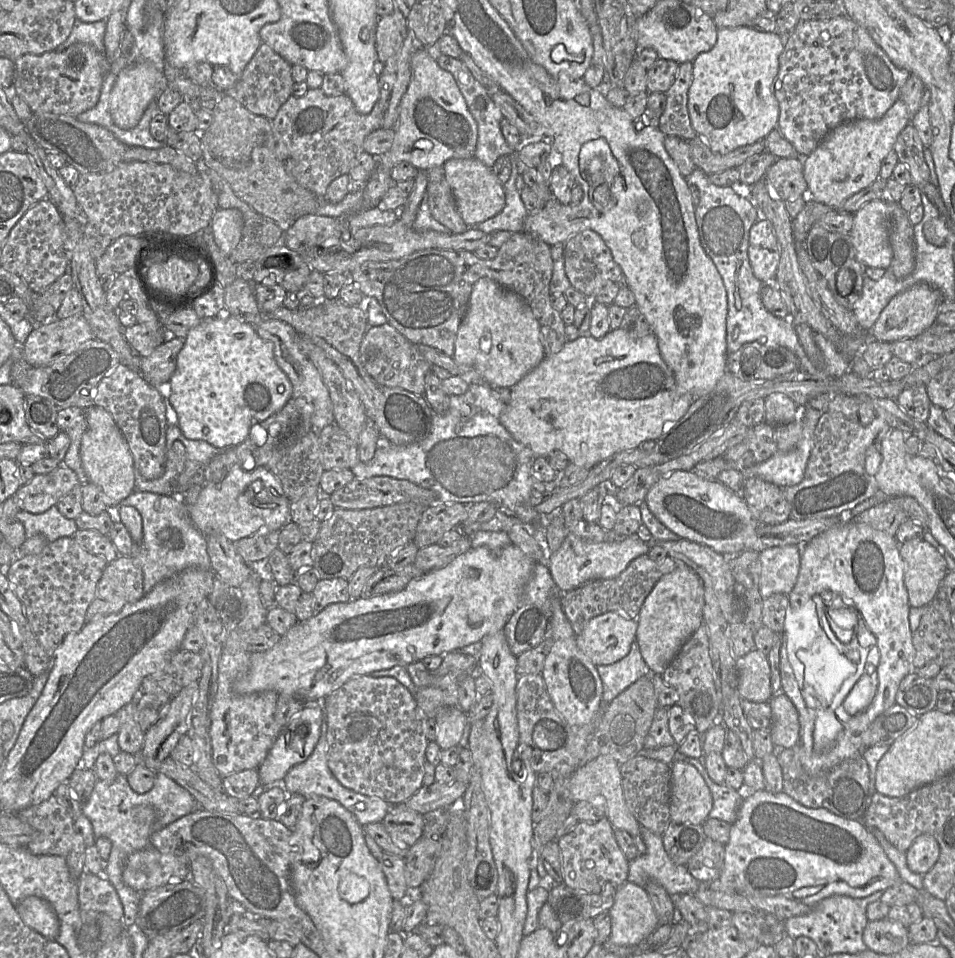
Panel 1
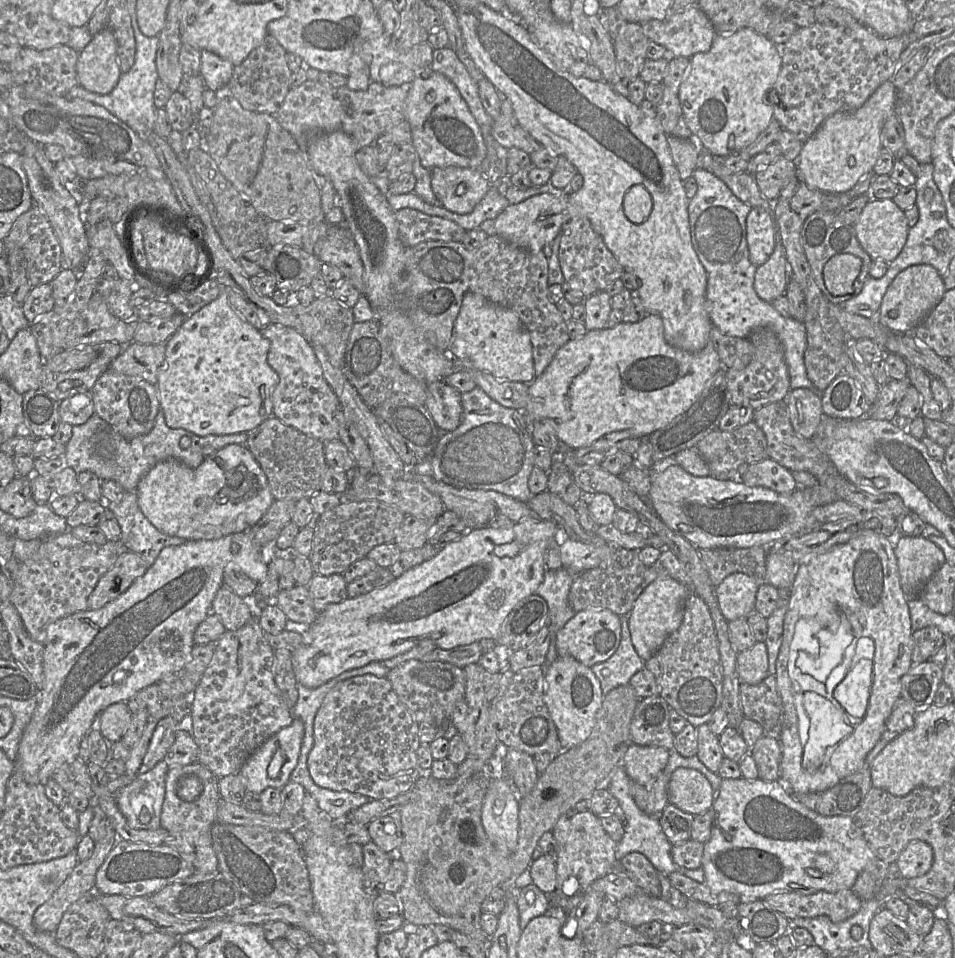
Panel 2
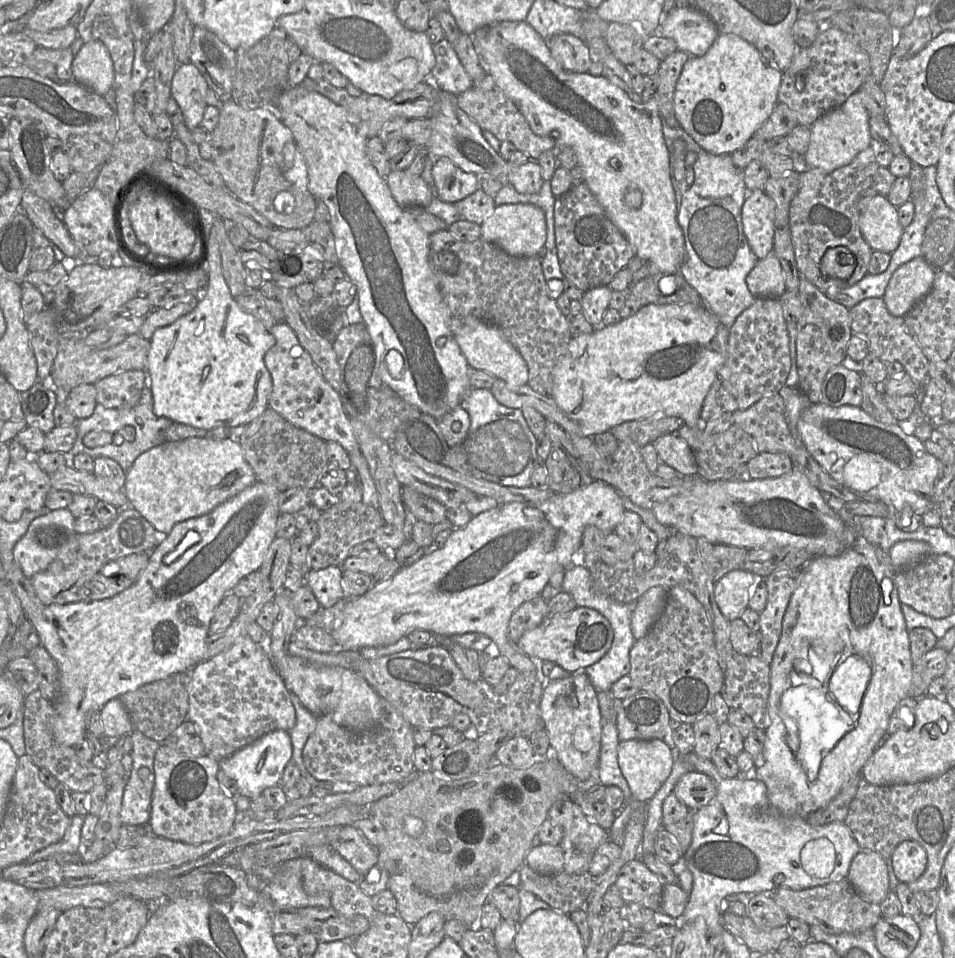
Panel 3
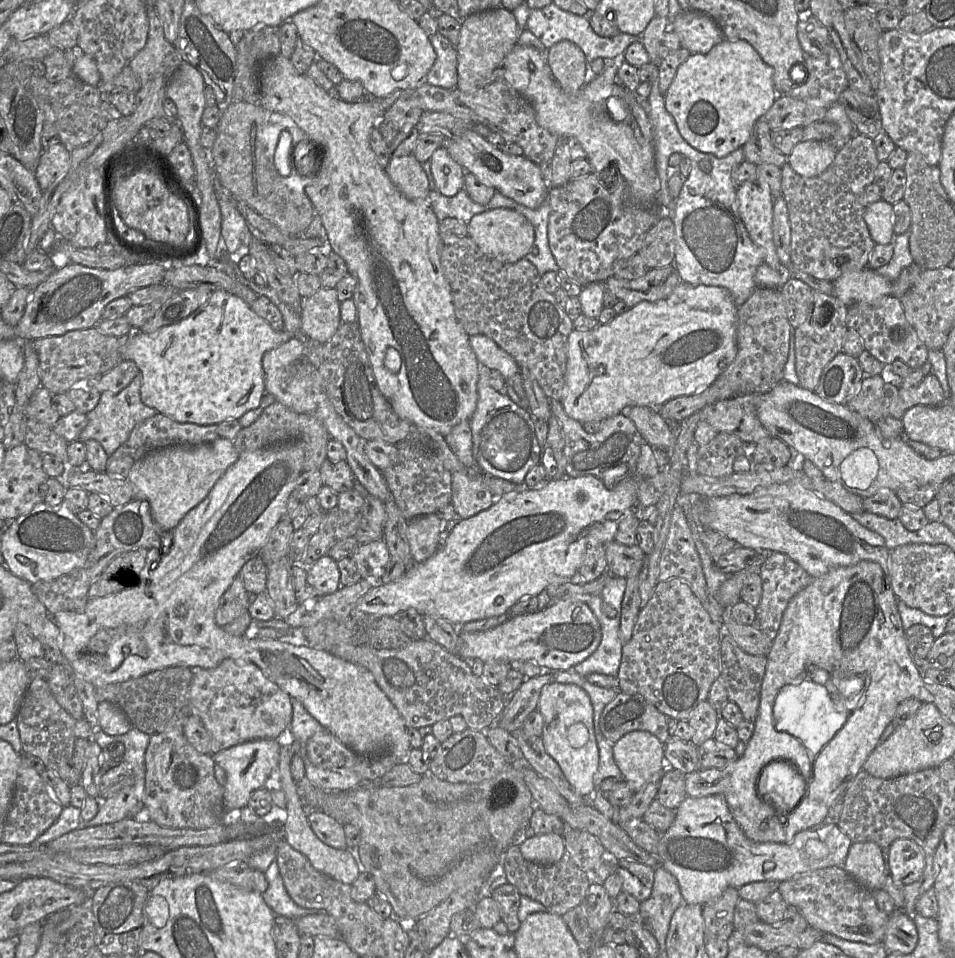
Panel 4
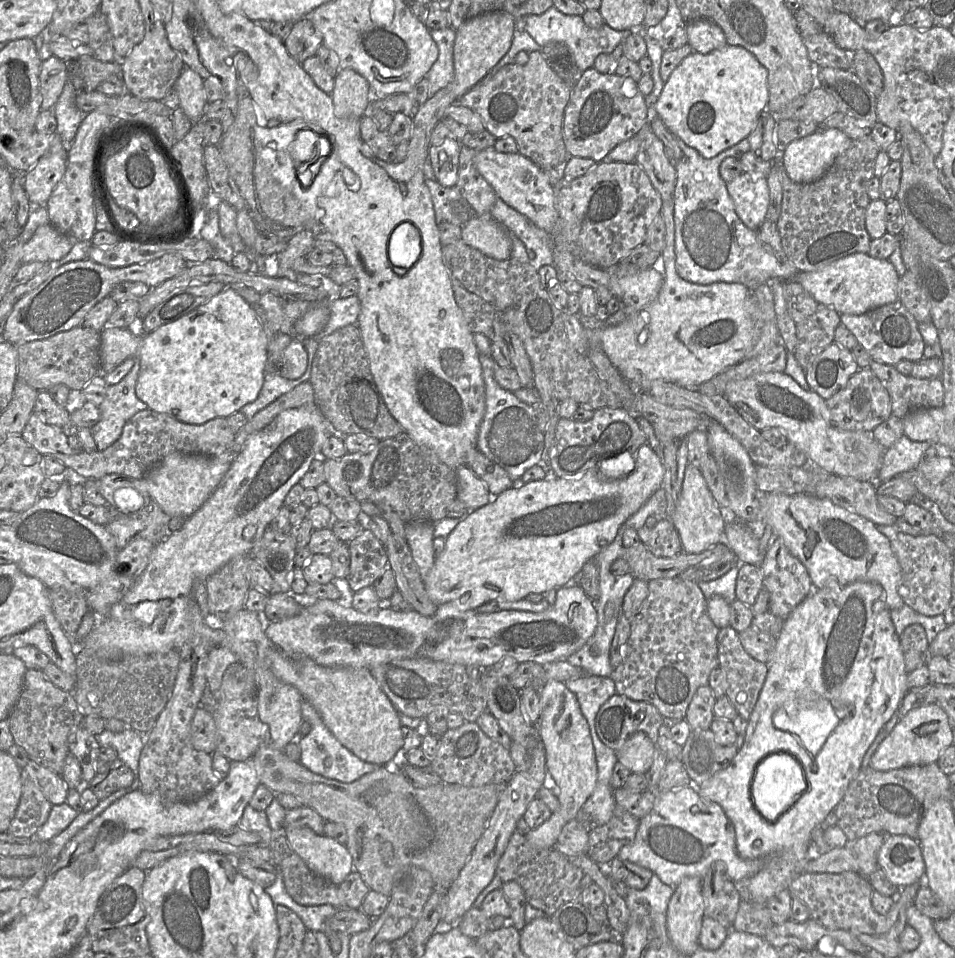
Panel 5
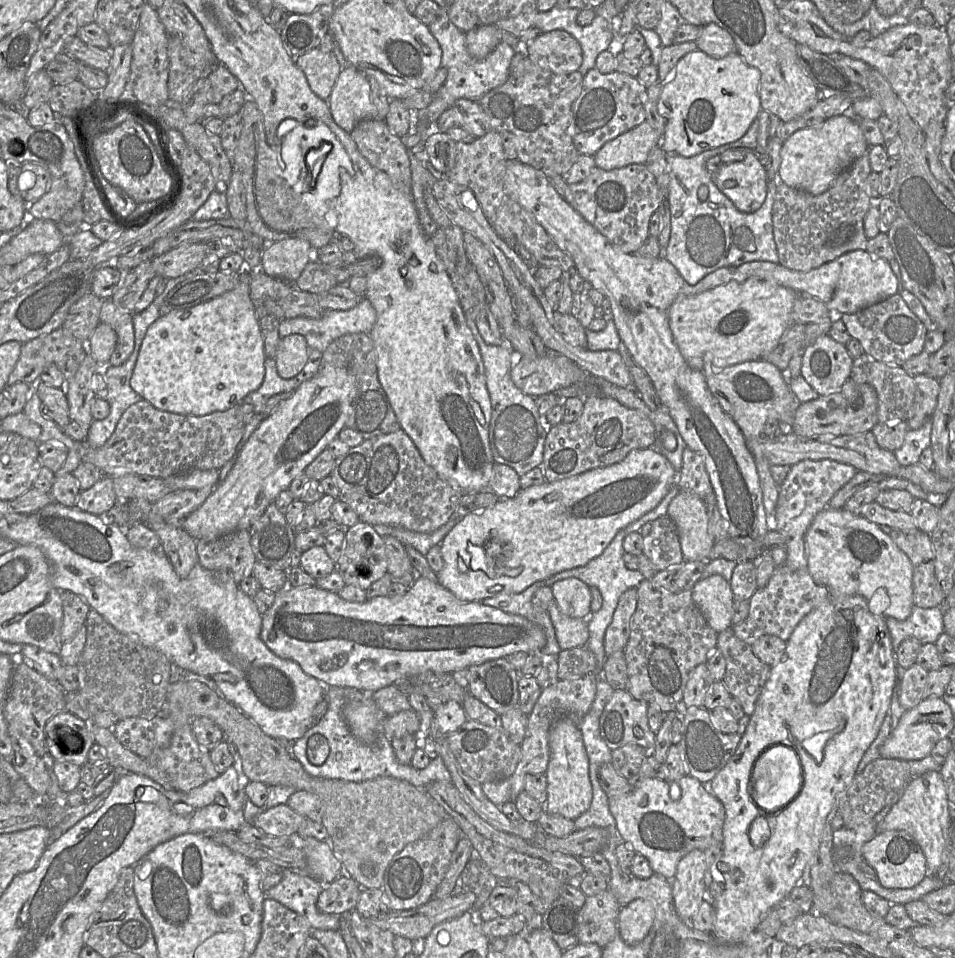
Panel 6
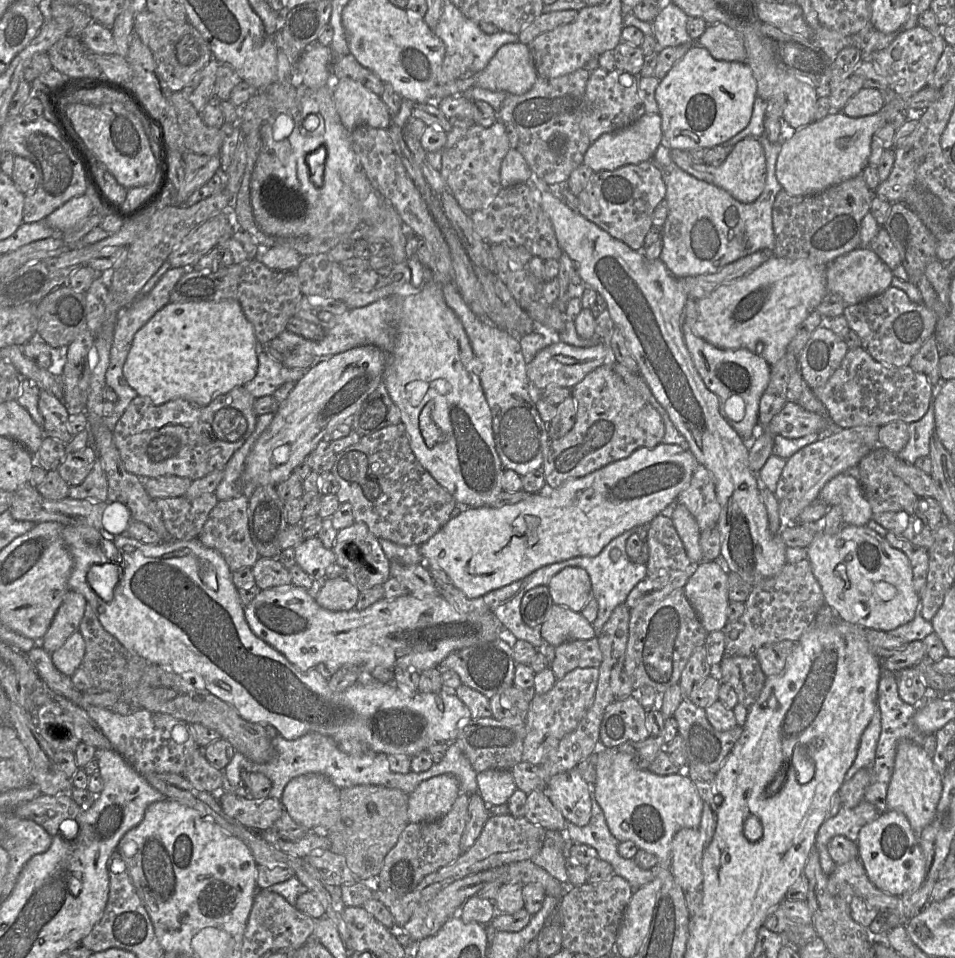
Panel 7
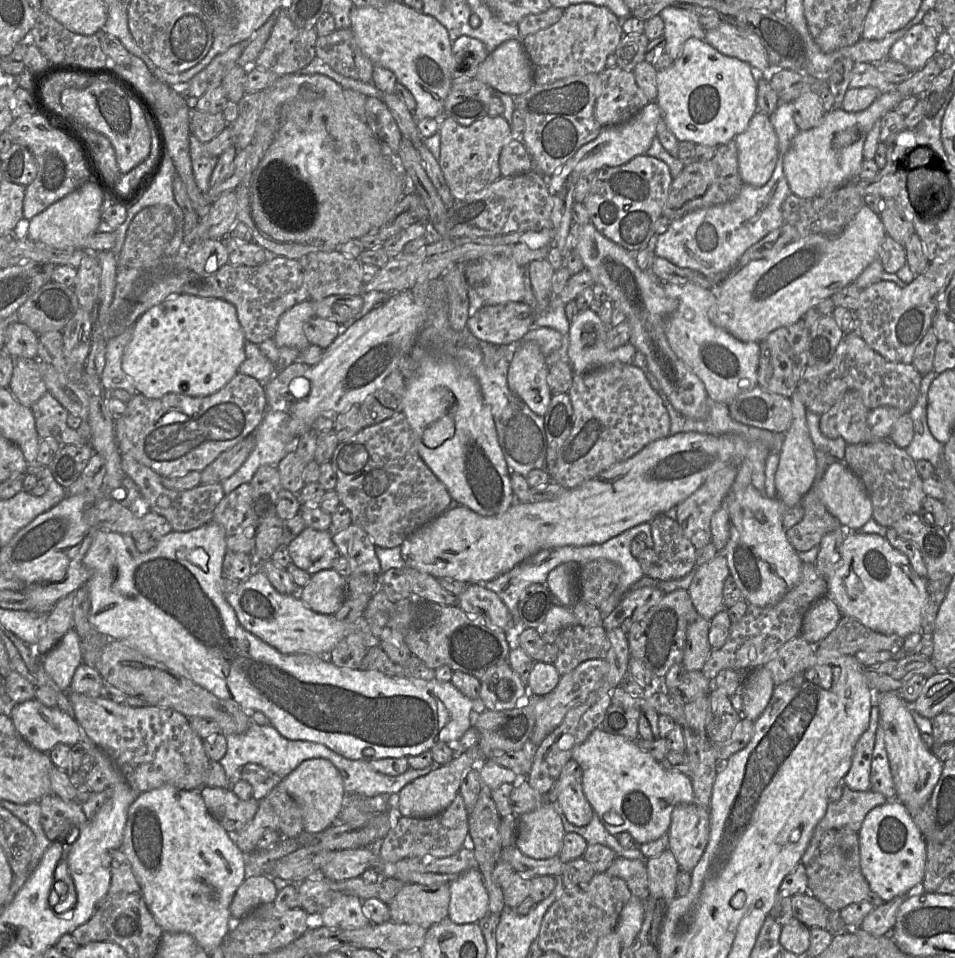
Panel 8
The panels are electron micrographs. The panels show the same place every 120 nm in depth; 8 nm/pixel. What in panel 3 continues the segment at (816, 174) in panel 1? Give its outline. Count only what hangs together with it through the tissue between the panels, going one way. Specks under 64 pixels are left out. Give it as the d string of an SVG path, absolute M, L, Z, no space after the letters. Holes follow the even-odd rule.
M853 93L842 105L824 113L811 125L811 139L804 161L808 168L819 168L825 172L832 172L848 165L860 152L875 145L870 134L869 113L861 100L861 93Z

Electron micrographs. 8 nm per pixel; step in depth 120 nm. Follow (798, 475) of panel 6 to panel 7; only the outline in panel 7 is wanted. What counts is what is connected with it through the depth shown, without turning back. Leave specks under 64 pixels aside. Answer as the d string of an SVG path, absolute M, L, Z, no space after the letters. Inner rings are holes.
M858 426L842 429L802 448L786 461L774 495L779 504L782 530L797 523L799 514L816 501L825 484L835 476L858 466L860 460L879 445L880 427Z

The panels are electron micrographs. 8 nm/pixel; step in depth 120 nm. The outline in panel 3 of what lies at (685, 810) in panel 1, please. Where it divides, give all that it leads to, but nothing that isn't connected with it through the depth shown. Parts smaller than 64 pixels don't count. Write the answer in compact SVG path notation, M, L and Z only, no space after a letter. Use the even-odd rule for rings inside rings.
M691 769L677 781L673 793L690 810L697 810L712 801L716 785L707 774Z

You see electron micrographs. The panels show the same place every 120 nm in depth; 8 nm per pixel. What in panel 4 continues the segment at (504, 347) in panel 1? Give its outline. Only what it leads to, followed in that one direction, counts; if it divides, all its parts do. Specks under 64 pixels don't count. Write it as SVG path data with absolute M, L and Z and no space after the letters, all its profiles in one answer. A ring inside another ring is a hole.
M485 335L470 336L469 343L479 363L499 371L506 380L520 373L520 367L514 358L491 338Z

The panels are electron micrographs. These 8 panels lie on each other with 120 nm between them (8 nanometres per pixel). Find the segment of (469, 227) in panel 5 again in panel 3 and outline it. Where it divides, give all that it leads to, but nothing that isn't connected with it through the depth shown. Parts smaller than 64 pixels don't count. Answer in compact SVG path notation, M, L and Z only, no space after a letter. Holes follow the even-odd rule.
M518 203L496 206L481 226L481 239L495 243L509 255L534 257L545 246L547 226L544 211L536 205Z

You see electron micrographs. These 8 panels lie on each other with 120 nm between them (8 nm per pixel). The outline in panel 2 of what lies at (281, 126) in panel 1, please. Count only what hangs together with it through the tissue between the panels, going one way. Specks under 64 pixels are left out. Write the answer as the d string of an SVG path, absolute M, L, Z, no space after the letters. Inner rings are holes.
M308 79L300 86L290 88L274 116L304 152L316 138L336 131L347 134L358 151L374 145L380 135L405 120L408 86L385 87L371 82L366 90L353 91L347 86L332 88L318 80Z

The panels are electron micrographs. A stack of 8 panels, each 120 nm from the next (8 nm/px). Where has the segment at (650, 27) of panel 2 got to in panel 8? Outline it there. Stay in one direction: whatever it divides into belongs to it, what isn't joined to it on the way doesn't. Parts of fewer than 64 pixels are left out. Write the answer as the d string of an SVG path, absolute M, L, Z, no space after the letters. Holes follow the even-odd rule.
M727 22L706 31L705 40L720 53L748 62L769 77L769 60L759 37Z

